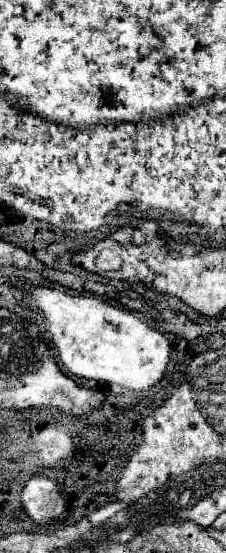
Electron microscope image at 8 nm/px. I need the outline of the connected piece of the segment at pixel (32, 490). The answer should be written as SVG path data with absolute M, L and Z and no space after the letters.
M32 477L24 485L21 501L26 507L26 513L34 521L60 521L66 511L66 501L60 495L58 485L48 477Z

